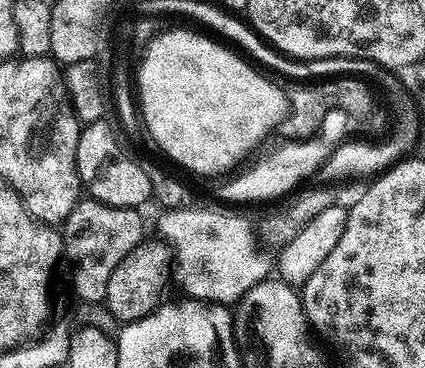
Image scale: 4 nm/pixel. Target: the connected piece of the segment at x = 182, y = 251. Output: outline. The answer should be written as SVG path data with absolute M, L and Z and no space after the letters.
M188 204L186 206L177 207L175 209L164 209L159 218L159 234L158 237L169 247L173 255L173 278L179 286L184 290L186 297L191 300L198 300L201 302L209 302L212 304L232 304L240 298L246 299L246 296L252 288L259 282L262 282L268 277L267 262L263 259L263 254L259 251L259 242L255 239L255 230L251 227L251 222L243 214L234 214L234 209L221 208L225 210L218 210L215 206L195 206L195 204Z

